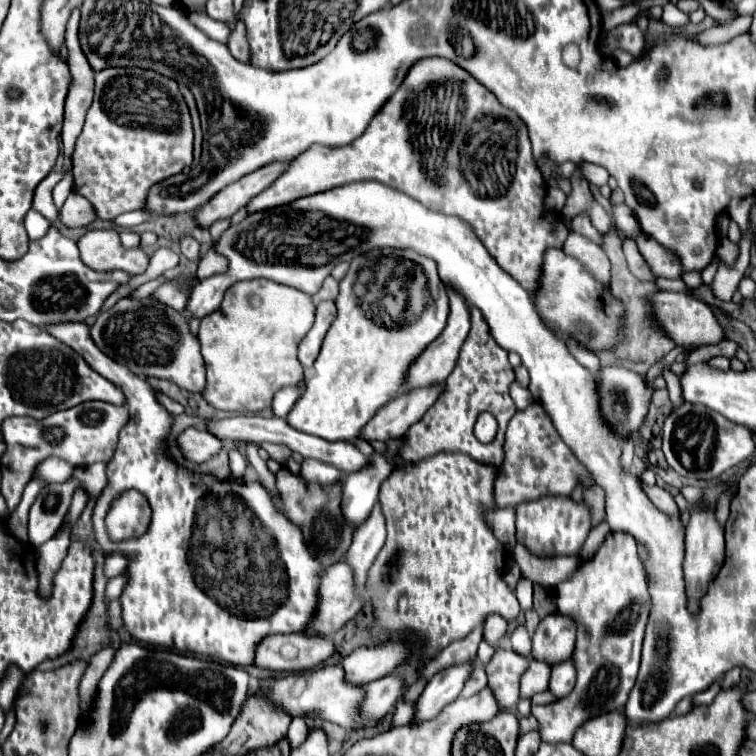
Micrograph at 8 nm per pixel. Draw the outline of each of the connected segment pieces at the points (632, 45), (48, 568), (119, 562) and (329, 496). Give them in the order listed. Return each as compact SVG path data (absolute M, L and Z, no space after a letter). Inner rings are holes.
M620 24L614 30L610 30L602 42L602 52L606 56L612 56L616 48L622 48L630 52L634 58L638 58L644 50L644 34L636 24Z
M70 522L58 532L50 542L42 544L38 550L38 572L40 572L40 594L50 594L50 582L54 578L54 570L66 558L70 546Z
M108 554L104 572L106 572L106 576L108 576L108 578L114 578L114 576L124 574L124 572L126 572L126 568L128 568L128 564L130 564L130 560L128 560L128 556L126 556L126 554Z
M280 468L280 472L276 474L276 488L278 488L282 504L284 504L284 516L290 518L290 522L294 522L302 530L308 548L322 562L322 566L332 566L338 560L342 560L346 550L350 548L352 536L356 532L354 526L344 522L346 518L344 518L344 514L340 510L342 484L336 482L332 486L322 486L318 482L308 482L302 476L290 474L286 468ZM318 502L322 506L316 506ZM316 508L320 508L320 510L316 510Z

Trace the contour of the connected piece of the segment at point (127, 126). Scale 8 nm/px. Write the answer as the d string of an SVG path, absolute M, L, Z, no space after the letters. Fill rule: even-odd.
M106 68L96 74L94 102L86 114L82 134L76 140L72 156L72 190L84 196L100 212L102 220L114 220L118 214L140 210L146 206L152 184L158 184L192 164L192 138L190 112L172 78L142 68Z

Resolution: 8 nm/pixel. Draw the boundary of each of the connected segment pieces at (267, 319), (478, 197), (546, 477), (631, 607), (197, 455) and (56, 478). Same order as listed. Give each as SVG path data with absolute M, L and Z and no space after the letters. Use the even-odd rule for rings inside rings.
M262 278L246 280L230 286L230 290L226 290L224 294L220 310L202 318L198 330L198 340L206 362L208 382L206 382L204 398L208 400L208 404L226 412L260 412L264 408L270 408L276 390L280 390L282 386L298 384L304 378L302 364L298 362L296 354L298 354L300 340L314 324L314 314L316 314L316 306L312 302L312 296L302 290L282 286Z
M424 58L422 62L416 62L410 68L408 78L404 78L402 88L396 90L394 98L390 98L390 102L380 110L380 114L370 122L370 126L366 128L366 132L360 138L356 138L348 146L320 146L320 144L310 146L306 152L302 152L298 158L294 158L290 162L286 174L282 174L282 178L278 178L278 182L274 182L262 194L252 198L246 208L248 208L248 212L268 210L268 208L274 208L274 206L280 206L280 204L290 204L298 198L318 194L318 192L326 192L326 190L332 190L336 186L358 182L358 180L382 182L386 186L392 186L392 188L408 194L410 198L418 200L420 204L424 204L426 208L430 208L434 212L456 216L456 218L468 222L472 226L474 234L486 246L486 250L494 256L498 266L502 266L502 270L506 270L528 294L536 294L536 290L538 290L538 274L542 270L542 254L544 254L546 246L562 246L562 242L568 236L568 230L562 224L554 226L552 222L544 220L542 200L544 200L544 194L546 194L546 182L534 166L526 124L518 118L516 112L504 108L488 88L484 88L466 70L458 68L454 62L450 62L446 58ZM446 82L454 82L454 84L460 86L462 98L466 102L464 114L462 114L460 106L458 106L456 116L448 114L444 106L438 108L440 112L432 114L432 110L426 102L428 96L438 98L438 94L442 94L446 88L444 86L438 88L438 90L426 90L426 88L436 88L436 86L446 84ZM424 90L426 90L426 94L424 94L424 114L426 114L428 120L432 118L438 124L436 130L432 126L428 126L424 120L420 120L418 94L424 92ZM478 114L498 114L500 116L500 172L498 172L498 168L494 168L494 164L488 162L490 158L486 158L486 164L484 164L484 158L478 154L478 144L472 144L472 138L478 136Z
M538 402L514 414L506 430L504 452L502 478L498 478L498 506L502 508L542 496L570 496L578 484L582 484L582 488L596 484L586 466L582 466L574 452L562 442L550 416Z
M608 532L598 552L580 564L566 582L558 584L558 610L576 618L578 624L576 648L572 654L578 682L566 698L532 708L532 714L540 722L540 736L544 742L572 742L582 722L610 710L622 710L634 688L650 610L648 580L638 560L634 538L622 532Z
M186 428L176 438L176 444L178 444L182 456L194 464L206 462L208 458L218 454L220 446L222 446L222 442L218 438L214 438L210 432L198 430L198 428Z
M58 458L44 460L34 471L34 477L50 478L50 482L66 482L68 478L72 478L72 474L74 474L74 466Z

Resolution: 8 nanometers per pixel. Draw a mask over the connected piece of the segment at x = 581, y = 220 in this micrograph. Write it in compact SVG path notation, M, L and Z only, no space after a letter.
M580 212L576 218L572 218L572 230L574 230L576 234L586 236L588 240L592 240L592 242L598 244L598 246L604 244L604 236L592 226L592 220L590 220L588 212Z

